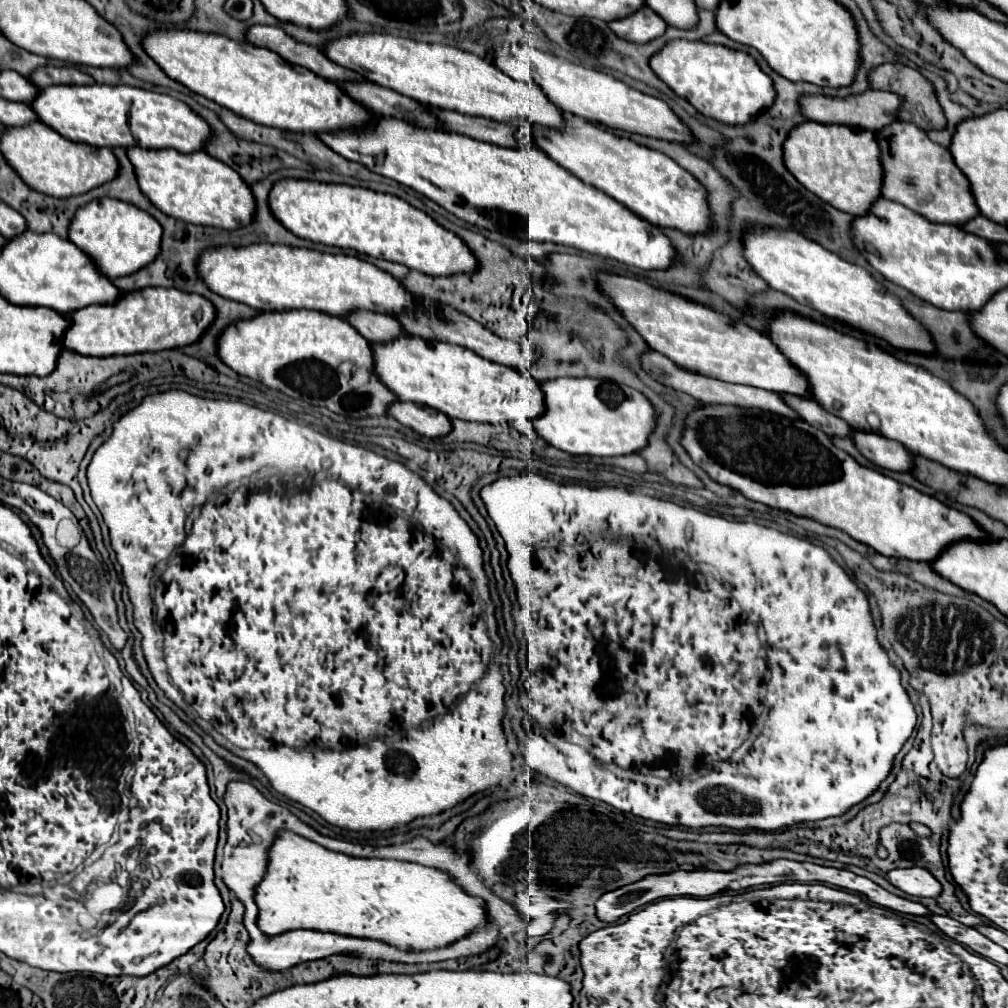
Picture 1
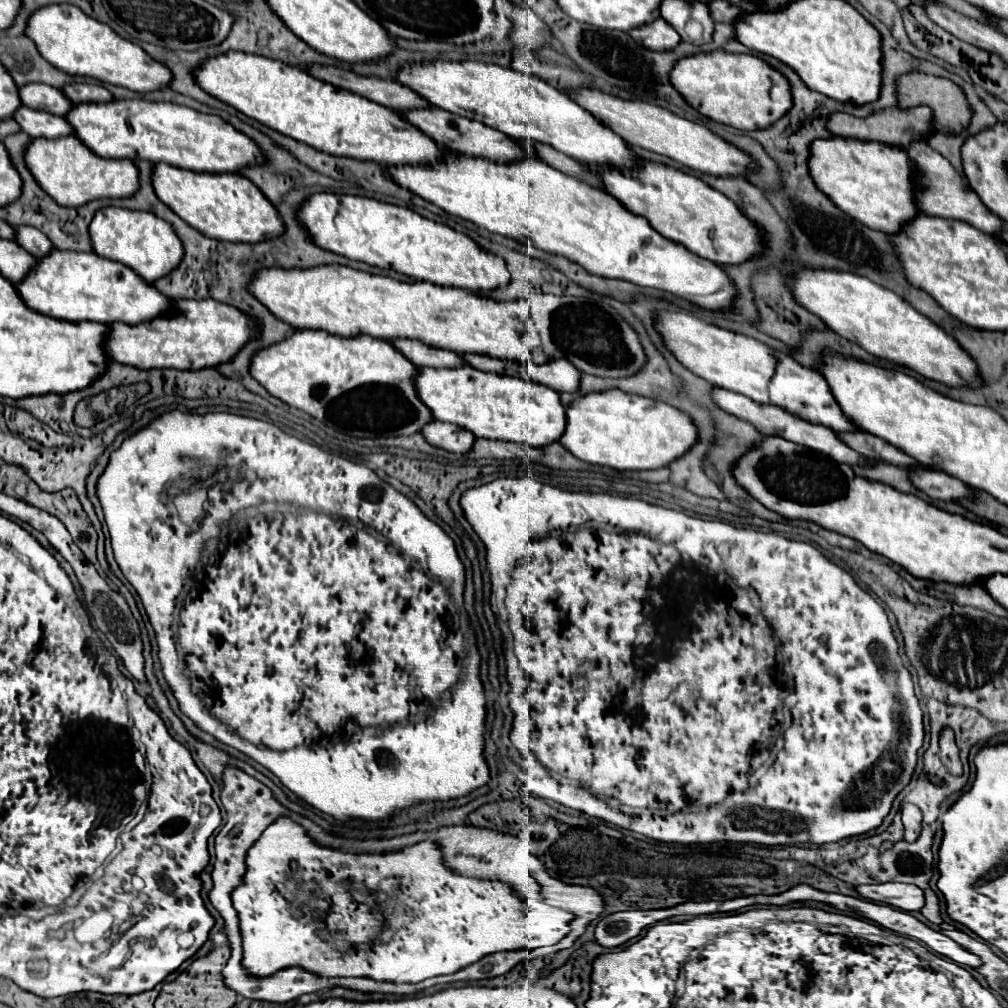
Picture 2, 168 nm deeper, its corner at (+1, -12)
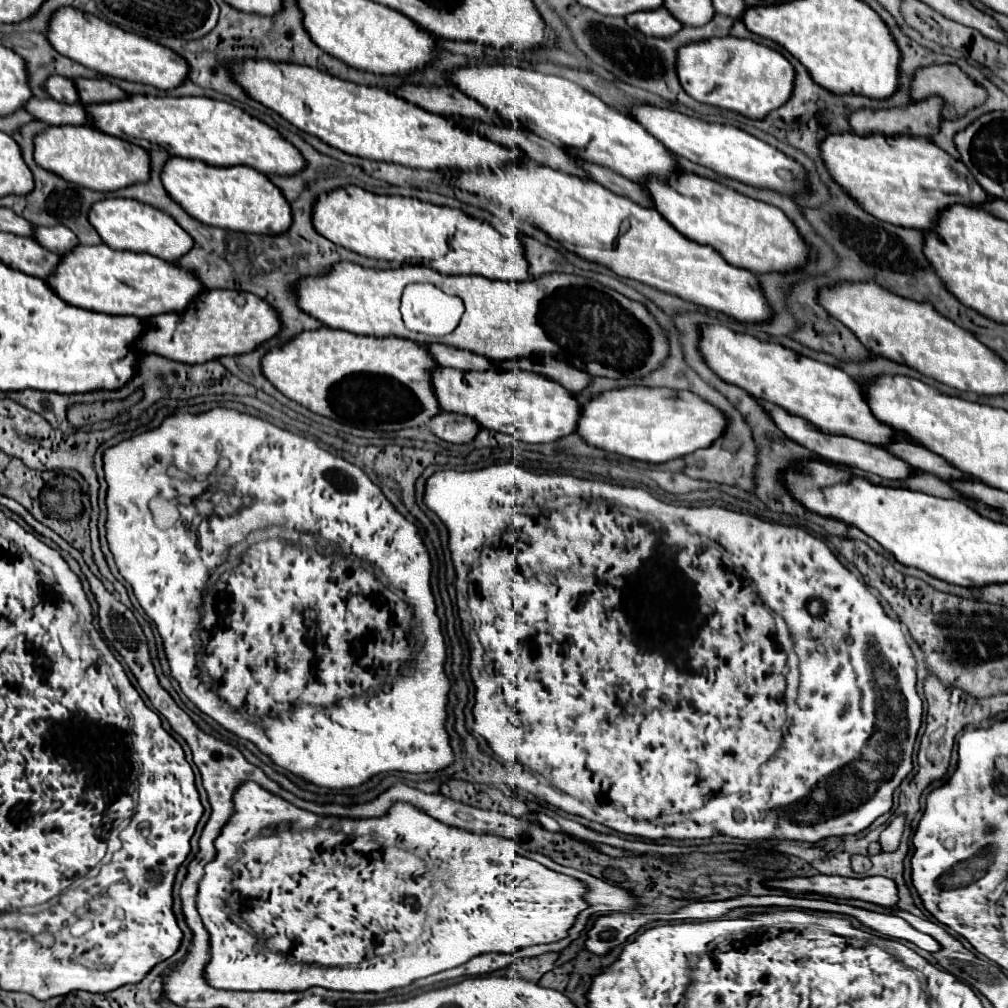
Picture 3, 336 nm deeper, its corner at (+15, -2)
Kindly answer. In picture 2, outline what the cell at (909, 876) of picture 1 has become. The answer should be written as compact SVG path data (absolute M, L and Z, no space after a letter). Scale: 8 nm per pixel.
M885 882L885 884L871 884L871 886L859 886L857 888L859 896L871 900L871 902L883 902L887 906L913 912L921 910L925 904L923 890L911 884L901 884L901 882Z

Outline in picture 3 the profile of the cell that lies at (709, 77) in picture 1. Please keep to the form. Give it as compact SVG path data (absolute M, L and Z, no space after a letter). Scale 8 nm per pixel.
M725 36L683 46L677 54L677 74L685 92L695 100L741 112L747 118L765 118L789 100L795 68L773 48L755 40Z

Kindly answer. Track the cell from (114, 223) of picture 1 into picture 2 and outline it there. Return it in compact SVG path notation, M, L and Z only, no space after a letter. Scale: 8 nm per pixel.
M105 206L99 212L95 212L89 224L89 236L93 252L97 256L131 266L145 282L155 282L167 276L181 262L183 256L181 240L173 232L171 224L167 224L165 220L157 218L151 212L135 212L135 210Z

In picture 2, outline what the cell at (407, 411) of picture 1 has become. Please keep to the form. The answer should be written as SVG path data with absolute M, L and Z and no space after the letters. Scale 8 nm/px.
M431 420L421 428L423 438L437 448L443 448L447 452L467 452L471 448L471 444L475 442L475 436L455 424L447 424L447 422L437 422Z

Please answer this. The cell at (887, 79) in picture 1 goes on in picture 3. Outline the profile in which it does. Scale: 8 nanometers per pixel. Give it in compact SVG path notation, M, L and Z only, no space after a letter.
M943 64L917 70L911 96L915 102L941 96L945 100L943 118L955 120L981 106L987 100L987 90L971 80L957 64Z

